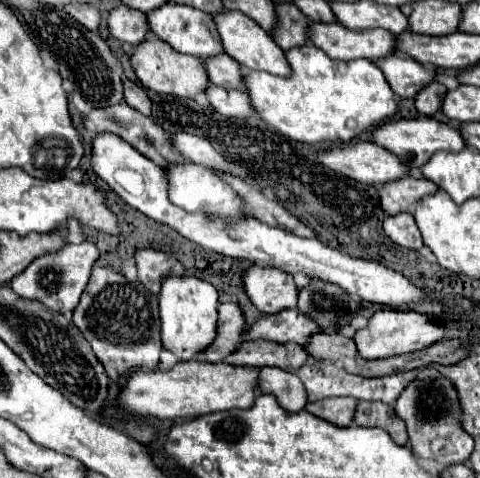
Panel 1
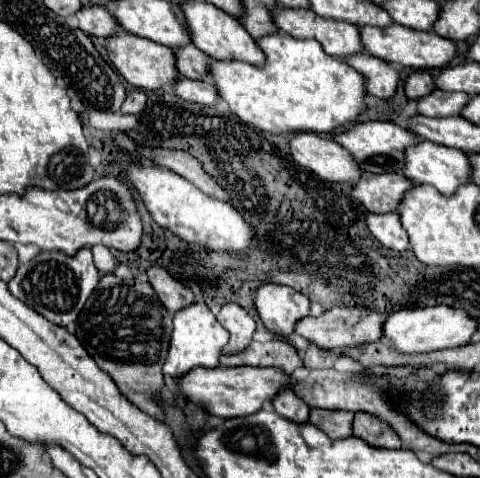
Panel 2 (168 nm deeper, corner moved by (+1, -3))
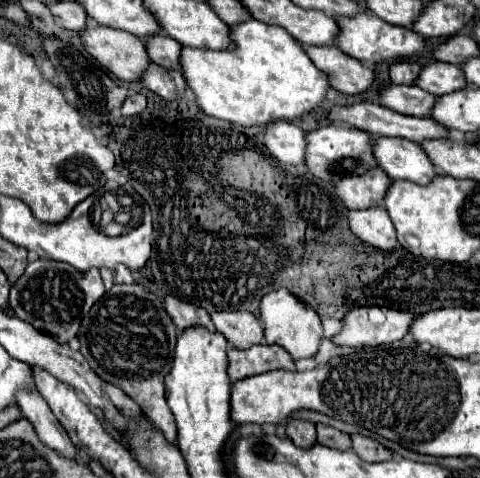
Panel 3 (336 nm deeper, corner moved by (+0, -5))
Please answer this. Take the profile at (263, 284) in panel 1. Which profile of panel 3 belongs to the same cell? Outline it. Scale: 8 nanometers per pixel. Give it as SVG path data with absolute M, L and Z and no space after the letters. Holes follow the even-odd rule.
M286 288L274 290L266 294L260 302L260 322L264 326L264 338L268 344L278 344L284 350L290 352L290 356L296 358L310 358L316 354L320 340L322 340L322 324L320 316L314 312L314 308L306 308L294 294L286 292Z

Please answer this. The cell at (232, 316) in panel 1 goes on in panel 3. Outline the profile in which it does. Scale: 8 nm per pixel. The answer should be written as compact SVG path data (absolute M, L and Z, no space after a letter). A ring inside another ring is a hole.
M240 310L214 312L212 322L216 330L222 332L226 340L238 350L260 344L264 338L264 328L260 320L250 312L240 312Z

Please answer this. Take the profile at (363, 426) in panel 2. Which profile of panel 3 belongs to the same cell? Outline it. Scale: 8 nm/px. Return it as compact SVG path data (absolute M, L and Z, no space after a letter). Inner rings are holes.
M352 434L352 450L364 462L386 462L392 458L392 452L386 446L382 446L374 438L368 438L362 434Z

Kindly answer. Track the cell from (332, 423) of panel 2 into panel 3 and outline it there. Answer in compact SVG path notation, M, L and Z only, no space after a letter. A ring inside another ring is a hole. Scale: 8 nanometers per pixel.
M316 424L318 430L318 442L328 446L328 448L338 448L338 450L346 450L352 448L350 444L350 436L332 428L332 426L324 426L324 424Z

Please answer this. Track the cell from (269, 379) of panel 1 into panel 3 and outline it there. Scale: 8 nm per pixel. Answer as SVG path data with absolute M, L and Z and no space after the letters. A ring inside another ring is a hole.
M290 418L286 426L286 436L292 438L292 442L300 448L310 448L316 442L316 428L312 422L300 420L300 418Z

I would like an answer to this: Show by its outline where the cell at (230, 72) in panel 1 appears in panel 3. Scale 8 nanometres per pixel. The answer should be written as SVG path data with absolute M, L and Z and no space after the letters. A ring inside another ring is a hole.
M166 34L152 36L152 38L148 38L146 48L148 48L148 56L154 64L158 64L162 68L180 70L178 68L178 52L182 52L182 44L178 44L170 36L166 36Z

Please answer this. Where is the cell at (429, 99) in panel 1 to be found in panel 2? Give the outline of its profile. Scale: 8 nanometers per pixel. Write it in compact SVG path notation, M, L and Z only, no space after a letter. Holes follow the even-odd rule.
M415 70L415 72L411 72L411 74L403 80L403 86L405 86L405 94L407 94L409 100L421 98L421 96L431 94L431 92L435 90L431 74L425 72L425 70Z

